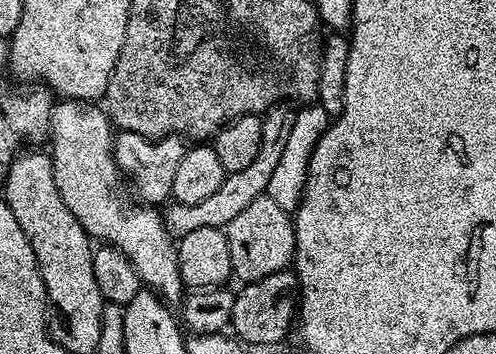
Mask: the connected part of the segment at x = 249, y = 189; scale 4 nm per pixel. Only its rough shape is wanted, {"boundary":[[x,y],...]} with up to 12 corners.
{"boundary":[[296,110],[261,115],[260,150],[200,204],[171,201],[162,223],[177,240],[223,229],[263,197]]}

